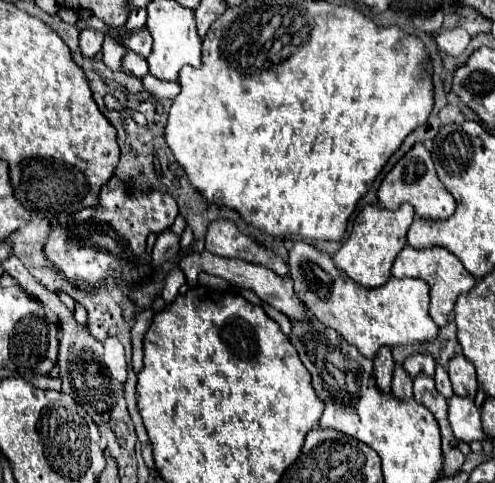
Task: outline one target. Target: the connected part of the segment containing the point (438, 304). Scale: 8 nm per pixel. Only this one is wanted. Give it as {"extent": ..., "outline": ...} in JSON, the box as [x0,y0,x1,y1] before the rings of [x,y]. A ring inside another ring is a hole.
{"extent":[392,246,476,326],"outline":[[[404,246],[400,250],[400,254],[396,256],[394,264],[392,264],[392,276],[394,278],[404,278],[404,276],[410,276],[410,278],[422,278],[424,282],[428,282],[430,286],[430,318],[438,324],[438,326],[444,326],[446,322],[450,322],[450,314],[454,310],[454,302],[456,302],[456,294],[452,292],[458,292],[458,294],[464,294],[466,290],[472,290],[476,280],[470,276],[470,272],[462,266],[462,262],[452,254],[448,252],[446,248],[440,248],[440,246],[432,246],[432,248],[412,248],[412,246]]]}

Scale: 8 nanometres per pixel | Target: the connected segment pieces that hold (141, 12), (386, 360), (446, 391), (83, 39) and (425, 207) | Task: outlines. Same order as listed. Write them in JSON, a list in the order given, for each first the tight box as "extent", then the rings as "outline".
[{"extent":[125,7,147,30],"outline":[[[135,7],[131,10],[125,27],[128,30],[140,28],[146,25],[146,20],[147,20],[146,9]]]},{"extent":[374,346,394,392],"outline":[[[382,346],[378,354],[374,356],[374,374],[376,374],[376,384],[380,390],[390,392],[390,382],[392,382],[392,370],[394,370],[394,360],[392,352],[388,346]]]},{"extent":[434,364,452,398],"outline":[[[438,364],[436,366],[436,376],[434,376],[434,380],[436,380],[436,388],[438,388],[438,392],[442,394],[442,396],[446,396],[446,398],[452,398],[452,384],[450,384],[450,378],[448,378],[448,372],[446,372],[446,368],[442,366],[442,364]]]},{"extent":[80,28,104,56],"outline":[[[84,28],[80,32],[80,50],[84,56],[96,56],[96,52],[102,50],[104,34],[94,28]]]},{"extent":[378,142,456,218],"outline":[[[422,142],[414,144],[410,152],[406,152],[396,166],[386,174],[382,186],[378,188],[378,200],[382,206],[396,210],[402,202],[410,202],[420,218],[448,218],[456,210],[456,200],[448,192],[448,188],[438,180],[434,164],[430,160],[430,152],[424,148]]]}]

